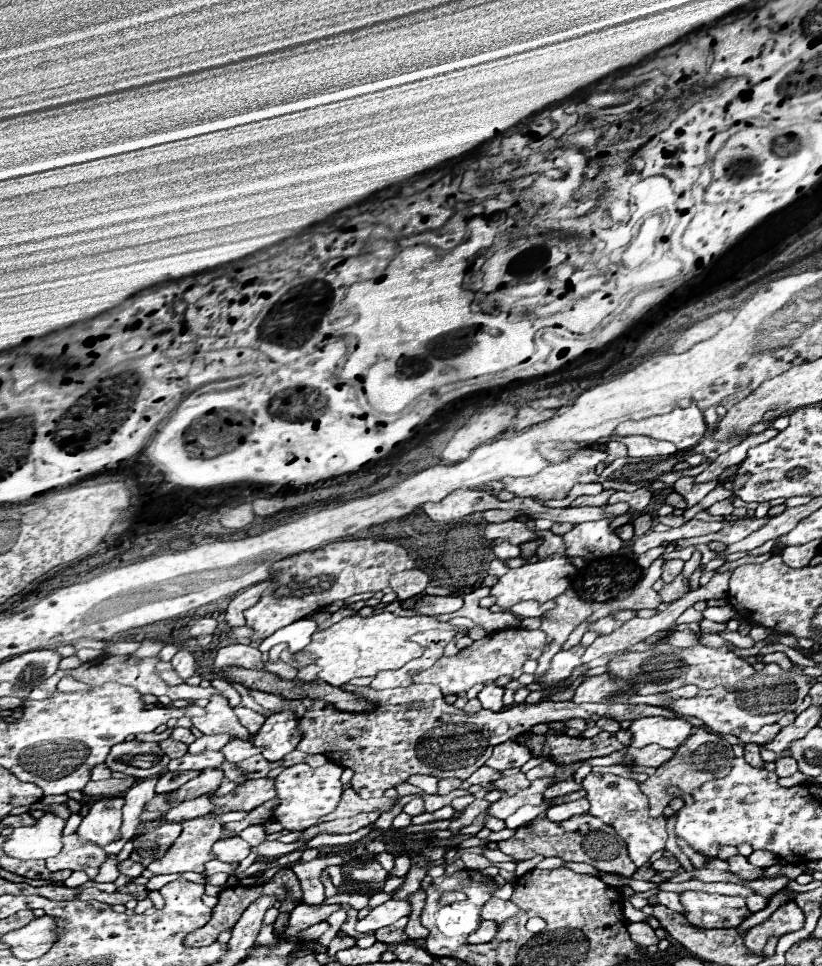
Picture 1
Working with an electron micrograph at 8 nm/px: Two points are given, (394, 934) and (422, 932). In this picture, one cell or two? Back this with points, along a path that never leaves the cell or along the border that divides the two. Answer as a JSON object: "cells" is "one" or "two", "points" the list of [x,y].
{"cells":"two","points":[[408,920],[405,932],[408,936],[409,942]]}

